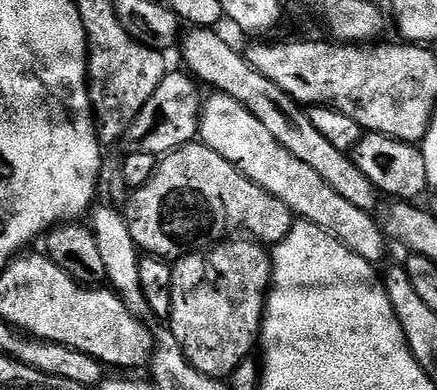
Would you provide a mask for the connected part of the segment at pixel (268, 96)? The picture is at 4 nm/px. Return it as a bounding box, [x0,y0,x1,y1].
[180,28,380,211]

